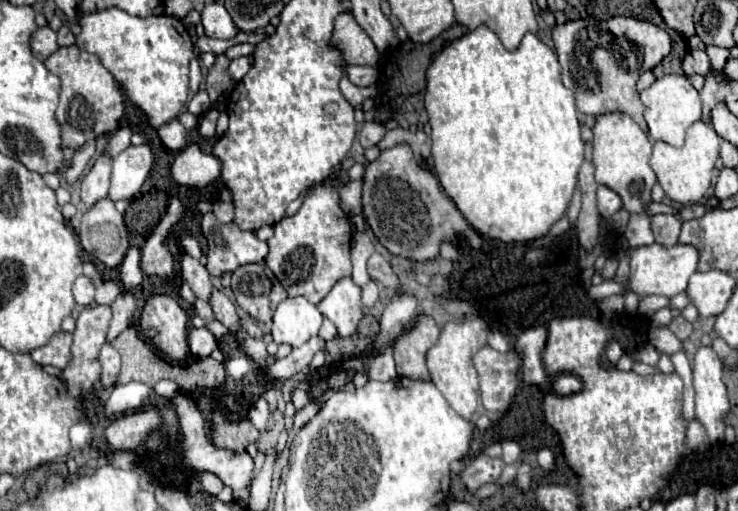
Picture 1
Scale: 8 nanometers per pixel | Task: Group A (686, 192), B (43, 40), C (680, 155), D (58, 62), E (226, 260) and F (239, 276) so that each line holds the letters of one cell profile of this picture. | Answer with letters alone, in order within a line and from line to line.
A C
B
D
E
F

